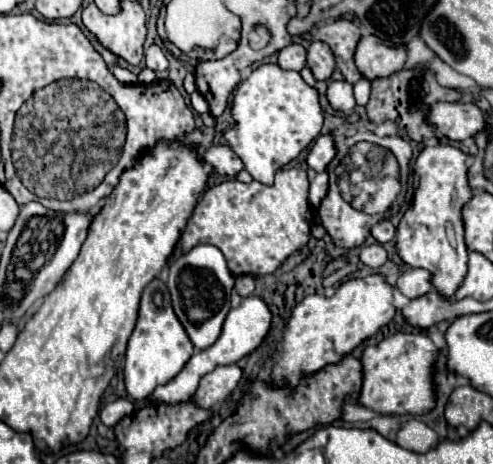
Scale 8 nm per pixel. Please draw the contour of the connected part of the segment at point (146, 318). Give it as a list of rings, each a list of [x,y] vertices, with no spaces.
[[[155,278],[143,290],[137,326],[129,338],[127,352],[125,352],[123,378],[125,378],[128,396],[133,400],[147,398],[155,390],[155,386],[161,386],[173,380],[191,356],[193,356],[193,346],[181,322],[175,318],[169,290],[159,278]]]

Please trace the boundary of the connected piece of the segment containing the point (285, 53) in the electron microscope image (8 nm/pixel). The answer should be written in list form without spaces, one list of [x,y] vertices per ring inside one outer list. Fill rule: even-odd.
[[[289,44],[285,48],[279,50],[279,66],[283,70],[295,70],[301,72],[301,68],[305,66],[305,48],[301,44]]]

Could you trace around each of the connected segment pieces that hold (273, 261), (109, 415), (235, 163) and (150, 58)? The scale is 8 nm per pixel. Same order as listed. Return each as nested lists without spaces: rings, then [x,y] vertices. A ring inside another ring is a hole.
[[[281,168],[275,172],[275,182],[265,186],[261,182],[243,184],[227,180],[211,186],[191,214],[191,230],[185,228],[181,236],[181,250],[187,252],[197,244],[217,246],[233,276],[251,274],[265,276],[275,272],[287,256],[309,242],[315,214],[307,202],[309,180],[301,168]]]
[[[115,400],[111,404],[105,404],[101,410],[99,410],[99,420],[105,424],[105,426],[115,426],[123,416],[131,414],[135,408],[133,408],[133,402],[131,400]]]
[[[223,144],[211,146],[211,148],[203,154],[203,158],[205,158],[205,162],[209,162],[219,174],[229,176],[229,178],[237,176],[237,172],[243,170],[241,158],[239,158],[229,146],[223,146]]]
[[[151,44],[145,50],[145,64],[147,68],[151,68],[153,72],[165,72],[167,70],[167,58],[163,54],[163,50],[157,44]]]

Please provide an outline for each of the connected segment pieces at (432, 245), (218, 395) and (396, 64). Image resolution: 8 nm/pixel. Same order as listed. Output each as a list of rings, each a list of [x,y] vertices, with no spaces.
[[[451,144],[423,148],[415,168],[415,196],[411,208],[397,226],[397,252],[411,268],[425,268],[433,274],[433,286],[443,296],[453,296],[467,274],[467,246],[463,238],[461,208],[473,198],[467,182],[467,154]]]
[[[235,364],[217,366],[213,372],[201,378],[197,392],[191,396],[191,402],[195,402],[195,406],[205,410],[219,404],[235,390],[239,378],[241,378],[241,370]]]
[[[363,36],[355,50],[355,64],[367,80],[399,72],[405,66],[405,60],[405,46],[387,46],[381,38],[375,36]]]

